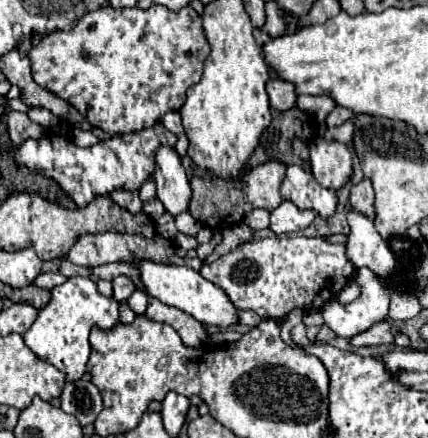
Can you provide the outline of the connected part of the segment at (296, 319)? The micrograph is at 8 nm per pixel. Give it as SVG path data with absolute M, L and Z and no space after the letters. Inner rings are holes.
M294 309L290 315L281 323L281 338L284 339L286 345L296 345L290 337L291 329L302 322L304 311L302 309Z

